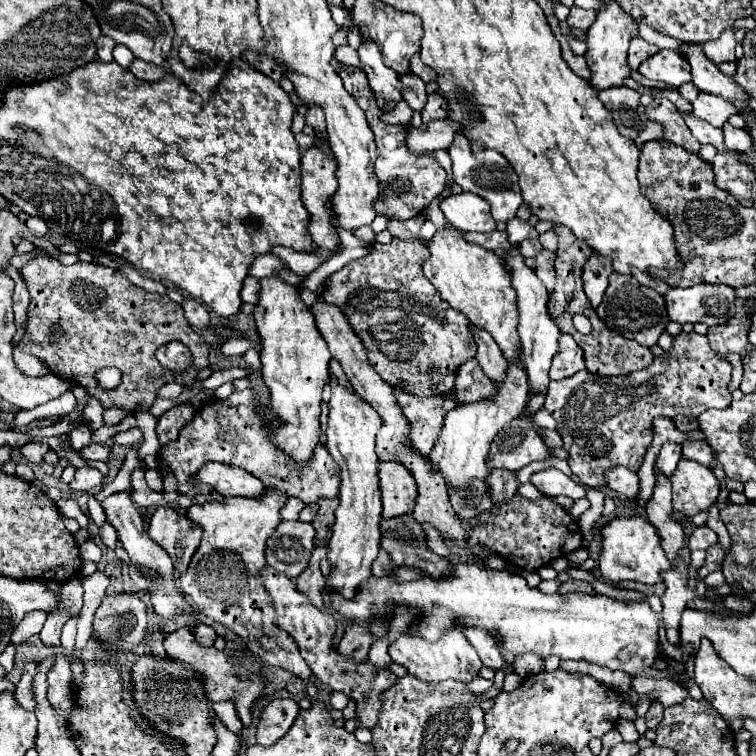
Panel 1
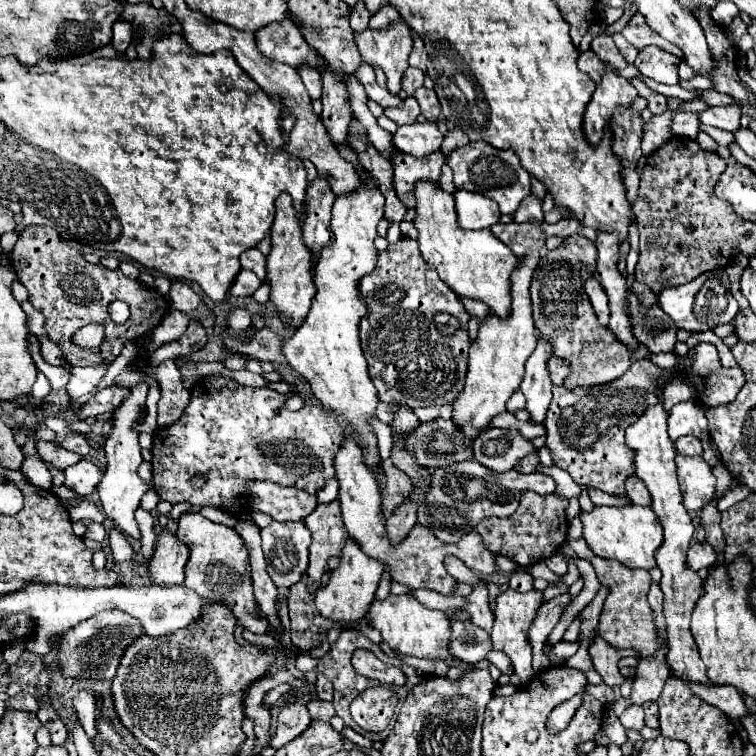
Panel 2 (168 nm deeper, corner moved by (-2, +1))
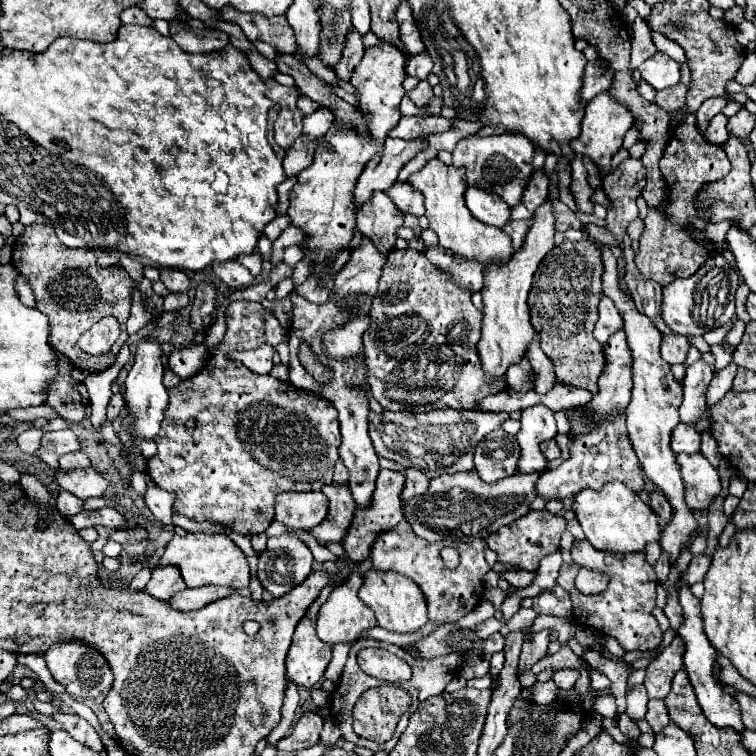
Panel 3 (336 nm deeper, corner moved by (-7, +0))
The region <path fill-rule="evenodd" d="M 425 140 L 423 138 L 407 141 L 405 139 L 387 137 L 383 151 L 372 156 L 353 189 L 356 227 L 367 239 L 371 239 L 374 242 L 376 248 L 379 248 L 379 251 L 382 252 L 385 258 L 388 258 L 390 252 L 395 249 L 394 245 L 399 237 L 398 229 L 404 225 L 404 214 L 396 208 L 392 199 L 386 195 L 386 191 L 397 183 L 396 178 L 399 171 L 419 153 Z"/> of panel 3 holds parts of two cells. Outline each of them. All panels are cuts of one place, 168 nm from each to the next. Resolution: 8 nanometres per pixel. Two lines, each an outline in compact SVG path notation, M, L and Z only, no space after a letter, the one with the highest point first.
M387 137L383 151L372 156L353 189L355 209L372 200L373 192L386 192L397 183L399 171L419 153L425 140L407 141Z
M381 191L373 192L372 200L357 208L355 214L357 229L388 258L395 249L398 229L404 225L404 214L386 192Z

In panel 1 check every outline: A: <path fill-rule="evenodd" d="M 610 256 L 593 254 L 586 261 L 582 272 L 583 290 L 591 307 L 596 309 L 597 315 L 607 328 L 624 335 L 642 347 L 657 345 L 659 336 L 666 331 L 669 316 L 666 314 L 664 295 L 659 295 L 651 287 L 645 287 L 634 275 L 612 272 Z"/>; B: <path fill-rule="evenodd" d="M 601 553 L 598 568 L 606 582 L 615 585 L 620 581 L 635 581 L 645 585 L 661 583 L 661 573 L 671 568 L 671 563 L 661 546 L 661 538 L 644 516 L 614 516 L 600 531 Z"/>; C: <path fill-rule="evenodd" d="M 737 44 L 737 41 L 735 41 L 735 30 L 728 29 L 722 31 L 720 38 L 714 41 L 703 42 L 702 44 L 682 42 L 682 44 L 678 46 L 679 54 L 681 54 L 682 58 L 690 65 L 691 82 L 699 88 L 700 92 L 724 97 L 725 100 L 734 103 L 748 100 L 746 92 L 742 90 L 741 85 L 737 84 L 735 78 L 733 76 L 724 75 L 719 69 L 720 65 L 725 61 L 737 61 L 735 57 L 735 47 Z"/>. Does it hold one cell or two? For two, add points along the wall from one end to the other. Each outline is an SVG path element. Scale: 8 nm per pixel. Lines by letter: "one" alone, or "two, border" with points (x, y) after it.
A: two, border (612, 272), (607, 279), (604, 295), (596, 310)
B: one
C: two, border (702, 44), (703, 51), (719, 65)

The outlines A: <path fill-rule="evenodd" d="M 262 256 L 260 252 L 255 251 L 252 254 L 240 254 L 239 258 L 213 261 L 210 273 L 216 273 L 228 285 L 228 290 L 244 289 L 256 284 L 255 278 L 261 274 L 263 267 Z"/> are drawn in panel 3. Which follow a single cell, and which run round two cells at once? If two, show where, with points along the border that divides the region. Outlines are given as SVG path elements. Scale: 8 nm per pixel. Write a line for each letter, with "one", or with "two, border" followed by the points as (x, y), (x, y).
A: two, border (235, 260), (245, 268), (255, 277)

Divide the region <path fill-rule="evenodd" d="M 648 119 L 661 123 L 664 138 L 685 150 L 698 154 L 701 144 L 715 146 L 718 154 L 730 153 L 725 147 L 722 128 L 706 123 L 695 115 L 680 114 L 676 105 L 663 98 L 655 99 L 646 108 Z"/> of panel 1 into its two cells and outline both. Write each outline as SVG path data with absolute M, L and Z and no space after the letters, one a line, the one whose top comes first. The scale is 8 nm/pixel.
M653 98L653 102L646 108L646 116L663 125L665 140L679 144L685 150L698 154L701 144L693 138L685 120L682 119L682 114L671 101Z
M682 114L682 119L685 120L687 128L689 128L693 138L697 139L698 143L715 146L718 154L730 153L730 150L725 147L722 128L717 128L712 123L706 123L706 121L698 119L692 114Z

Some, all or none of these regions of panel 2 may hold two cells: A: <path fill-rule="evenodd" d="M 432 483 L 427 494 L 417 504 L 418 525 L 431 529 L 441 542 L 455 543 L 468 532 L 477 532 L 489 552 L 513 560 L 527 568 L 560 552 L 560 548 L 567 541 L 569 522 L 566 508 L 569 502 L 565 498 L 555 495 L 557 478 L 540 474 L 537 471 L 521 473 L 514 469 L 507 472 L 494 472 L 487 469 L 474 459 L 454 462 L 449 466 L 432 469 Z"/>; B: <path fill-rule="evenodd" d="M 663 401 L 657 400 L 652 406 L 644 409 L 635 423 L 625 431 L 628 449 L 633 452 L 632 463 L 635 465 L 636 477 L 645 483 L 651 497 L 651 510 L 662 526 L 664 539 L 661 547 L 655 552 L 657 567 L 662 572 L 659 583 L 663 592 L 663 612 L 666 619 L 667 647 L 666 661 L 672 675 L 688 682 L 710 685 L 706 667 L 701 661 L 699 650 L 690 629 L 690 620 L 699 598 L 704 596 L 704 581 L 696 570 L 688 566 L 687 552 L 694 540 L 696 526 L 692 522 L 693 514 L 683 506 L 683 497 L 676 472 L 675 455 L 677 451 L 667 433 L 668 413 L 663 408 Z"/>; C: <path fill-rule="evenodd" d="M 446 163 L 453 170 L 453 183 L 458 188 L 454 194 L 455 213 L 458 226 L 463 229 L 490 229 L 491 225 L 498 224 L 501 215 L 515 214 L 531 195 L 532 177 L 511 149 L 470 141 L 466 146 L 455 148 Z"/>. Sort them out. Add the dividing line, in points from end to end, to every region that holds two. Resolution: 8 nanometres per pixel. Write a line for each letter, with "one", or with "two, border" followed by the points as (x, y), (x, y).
A: two, border (553, 493), (542, 494), (525, 489), (512, 513), (502, 517), (484, 517), (474, 530)
B: one
C: two, border (458, 189), (466, 189), (489, 197), (502, 214)

